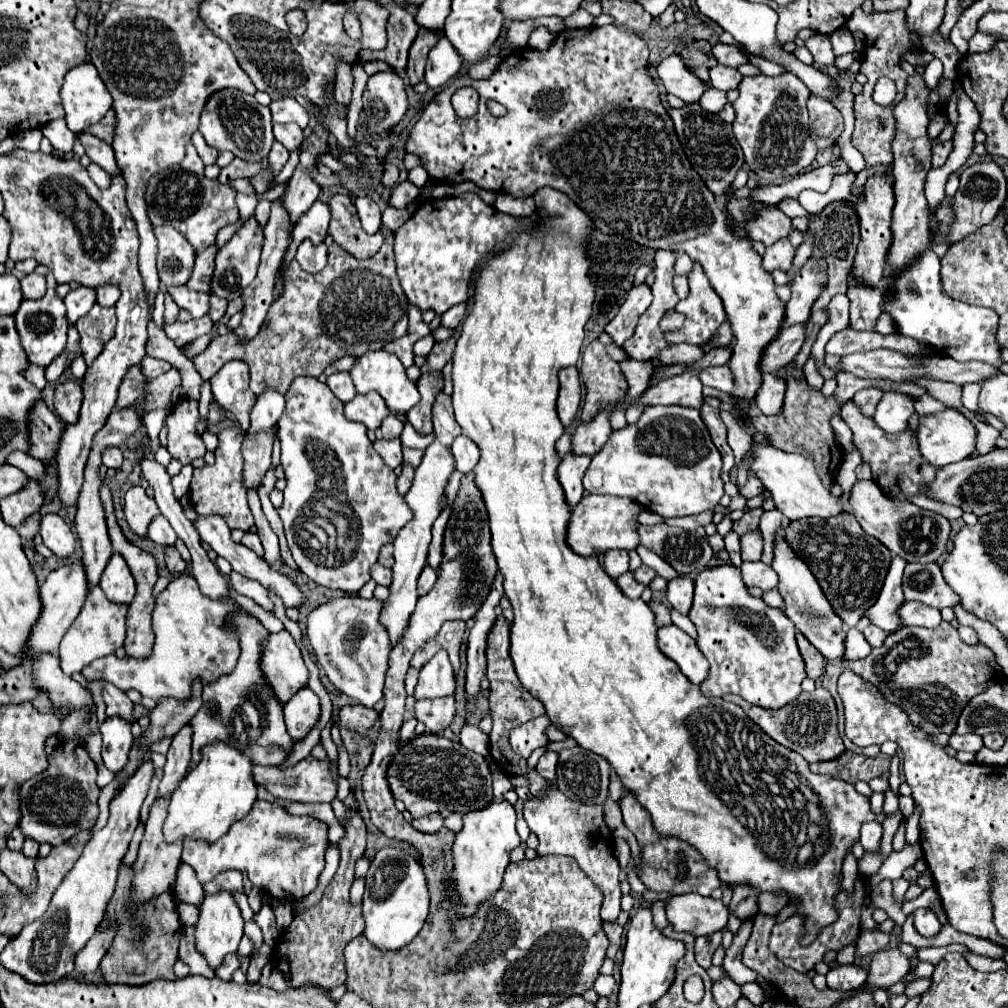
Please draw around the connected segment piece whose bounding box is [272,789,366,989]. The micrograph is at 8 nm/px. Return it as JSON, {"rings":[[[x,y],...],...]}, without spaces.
{"rings":[[[354,789],[344,799],[346,809],[350,811],[346,821],[340,821],[344,827],[344,837],[338,841],[340,849],[340,865],[334,879],[324,889],[324,895],[318,905],[302,911],[294,917],[294,921],[282,931],[278,937],[272,963],[282,973],[290,987],[300,987],[304,983],[316,983],[328,989],[334,989],[346,981],[346,967],[344,967],[344,947],[348,941],[364,933],[364,917],[360,905],[350,903],[350,885],[354,881],[354,863],[358,857],[364,855],[366,849],[366,825],[362,815],[358,813],[358,801]]]}

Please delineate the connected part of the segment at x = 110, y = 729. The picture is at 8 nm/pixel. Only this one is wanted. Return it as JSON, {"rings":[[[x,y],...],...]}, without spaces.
{"rings":[[[108,717],[104,723],[100,723],[100,733],[104,739],[104,745],[102,745],[104,765],[112,773],[124,771],[128,763],[128,751],[132,749],[132,743],[134,743],[128,723],[120,717]]]}

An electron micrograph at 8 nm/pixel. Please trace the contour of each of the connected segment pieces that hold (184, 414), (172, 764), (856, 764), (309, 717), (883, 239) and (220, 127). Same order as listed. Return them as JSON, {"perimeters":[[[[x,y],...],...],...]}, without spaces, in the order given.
{"perimeters":[[[[192,399],[180,401],[170,411],[164,425],[168,427],[166,449],[174,459],[178,459],[182,465],[188,465],[196,457],[204,457],[206,447],[202,439],[196,437],[194,433],[198,425],[198,401]]],[[[182,727],[172,741],[172,747],[168,751],[168,761],[164,765],[164,777],[158,785],[158,797],[170,797],[172,791],[178,787],[178,783],[186,777],[188,767],[190,767],[190,749],[192,743],[192,729],[190,727]]],[[[844,751],[834,761],[812,763],[810,771],[838,777],[846,783],[856,783],[856,781],[860,781],[860,777],[862,777],[862,781],[870,781],[870,779],[886,773],[888,767],[890,767],[890,757],[884,753],[878,753],[876,757],[864,757],[854,751]]],[[[308,687],[300,689],[284,707],[286,727],[294,741],[302,741],[320,719],[320,701]]],[[[892,173],[884,175],[870,175],[866,181],[866,191],[862,193],[862,201],[856,205],[856,215],[860,219],[860,243],[858,243],[858,253],[854,259],[854,273],[860,281],[876,285],[884,277],[884,267],[886,267],[886,255],[892,245],[892,207],[894,207],[894,195],[892,195]]],[[[222,89],[208,99],[200,117],[200,133],[210,147],[218,151],[232,151],[234,157],[250,163],[262,161],[274,143],[270,107],[260,105],[254,95],[246,95],[238,89]]]]}

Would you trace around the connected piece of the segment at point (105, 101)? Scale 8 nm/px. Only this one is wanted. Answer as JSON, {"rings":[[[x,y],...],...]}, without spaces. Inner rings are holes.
{"rings":[[[92,63],[70,69],[60,95],[66,111],[64,119],[72,133],[80,133],[86,127],[98,123],[112,107],[112,97]]]}

